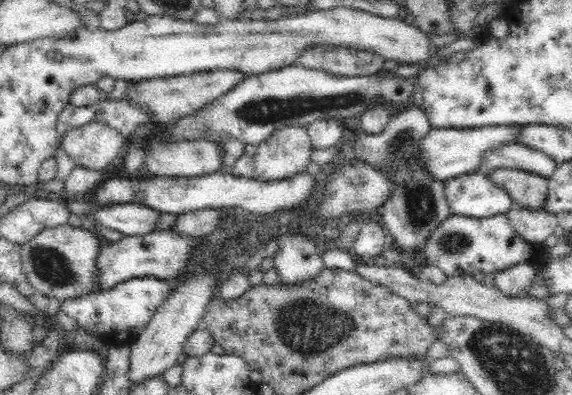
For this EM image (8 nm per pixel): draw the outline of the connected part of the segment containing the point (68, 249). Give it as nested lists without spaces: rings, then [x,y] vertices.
[[[68,223],[42,229],[30,241],[22,243],[20,249],[22,269],[36,291],[60,303],[67,299],[76,299],[99,291],[96,289],[98,281],[96,261],[103,244],[104,239],[89,224],[83,228]]]

